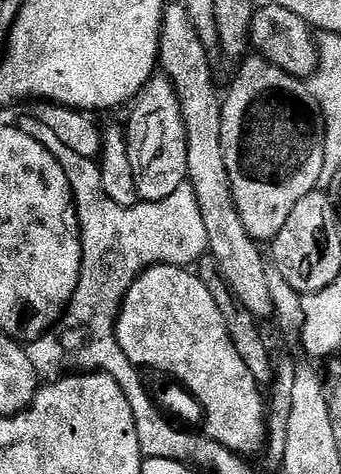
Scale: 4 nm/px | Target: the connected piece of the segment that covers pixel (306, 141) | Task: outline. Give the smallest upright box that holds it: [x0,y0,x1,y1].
[221,58,325,241]

